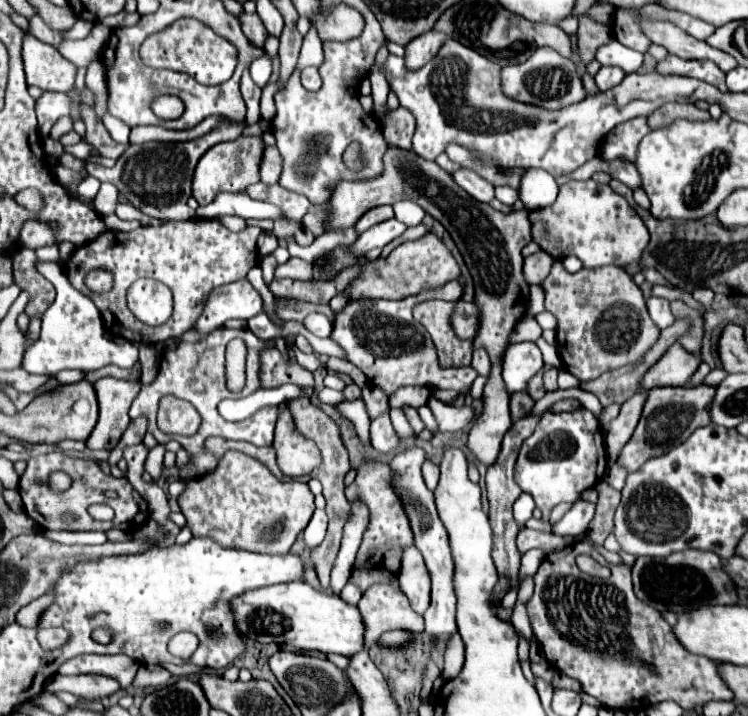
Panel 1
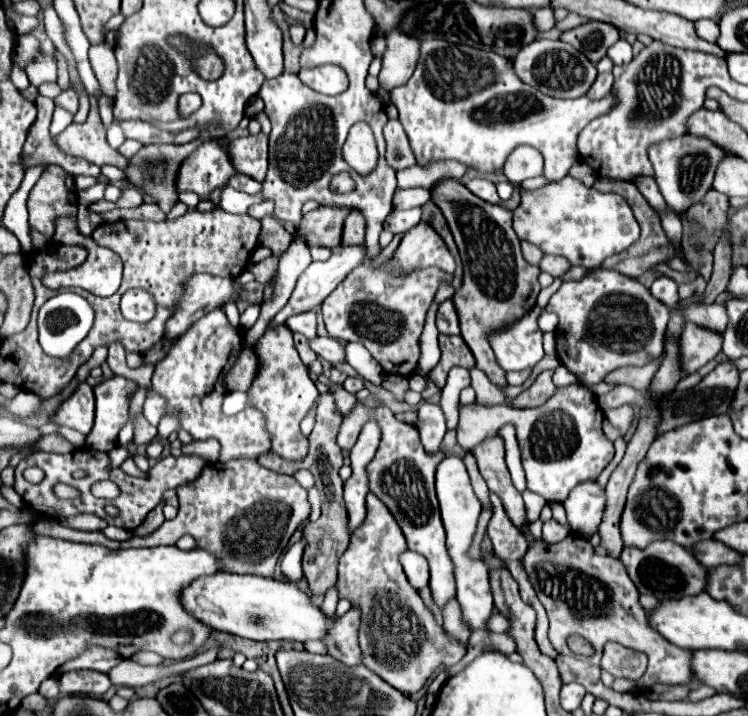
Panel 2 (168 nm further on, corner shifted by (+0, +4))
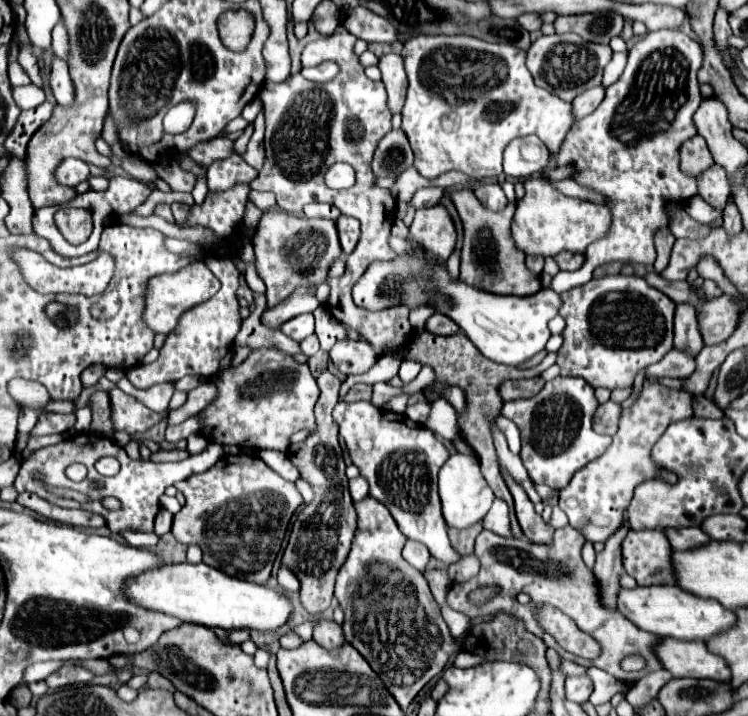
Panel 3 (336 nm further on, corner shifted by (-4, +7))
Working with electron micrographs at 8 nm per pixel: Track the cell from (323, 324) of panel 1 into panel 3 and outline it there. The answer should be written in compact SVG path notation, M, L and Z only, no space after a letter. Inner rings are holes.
M302 313L302 315L286 321L286 325L282 325L280 331L296 341L302 341L304 337L314 333L314 317L312 317L312 313Z

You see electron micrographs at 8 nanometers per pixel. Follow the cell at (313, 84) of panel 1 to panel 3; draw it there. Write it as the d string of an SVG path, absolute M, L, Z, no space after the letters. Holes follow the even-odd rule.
M326 61L326 63L320 63L316 67L310 67L310 69L302 69L302 75L310 81L316 81L316 83L326 83L326 81L332 81L336 79L336 75L340 73L340 67L334 63L334 61Z

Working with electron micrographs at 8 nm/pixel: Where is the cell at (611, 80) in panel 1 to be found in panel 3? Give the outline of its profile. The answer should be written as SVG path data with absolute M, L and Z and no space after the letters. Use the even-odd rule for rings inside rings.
M596 85L596 87L580 93L572 103L574 105L574 119L578 121L578 119L590 115L600 105L600 101L604 99L604 93L606 93L606 89L602 85Z

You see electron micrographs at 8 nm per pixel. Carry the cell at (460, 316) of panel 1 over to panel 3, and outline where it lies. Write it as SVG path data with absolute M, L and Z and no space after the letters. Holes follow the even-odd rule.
M434 313L428 321L426 321L426 329L434 335L454 335L460 331L460 327L446 315L442 313Z

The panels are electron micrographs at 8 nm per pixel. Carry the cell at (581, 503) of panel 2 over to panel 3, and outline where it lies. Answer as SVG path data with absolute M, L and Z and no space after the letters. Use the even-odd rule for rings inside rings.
M652 379L644 381L644 389L638 401L630 409L622 411L620 427L614 435L610 449L602 457L578 469L568 487L560 491L560 509L568 515L570 525L582 531L588 541L604 543L606 537L610 537L610 533L614 533L614 529L622 525L622 517L626 515L626 507L630 505L632 493L638 483L650 479L652 475L660 475L664 481L672 477L670 473L660 473L658 469L654 469L654 463L650 461L650 451L670 423L692 417L690 401L692 395L682 389L662 387L656 385Z

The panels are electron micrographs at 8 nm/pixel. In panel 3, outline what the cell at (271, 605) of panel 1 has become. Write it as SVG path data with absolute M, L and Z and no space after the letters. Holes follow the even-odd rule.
M174 563L156 569L156 573L142 573L142 577L126 581L126 597L138 601L138 605L146 605L146 609L178 617L184 623L220 629L274 631L292 617L292 601L288 595L268 585L230 577L204 563Z

